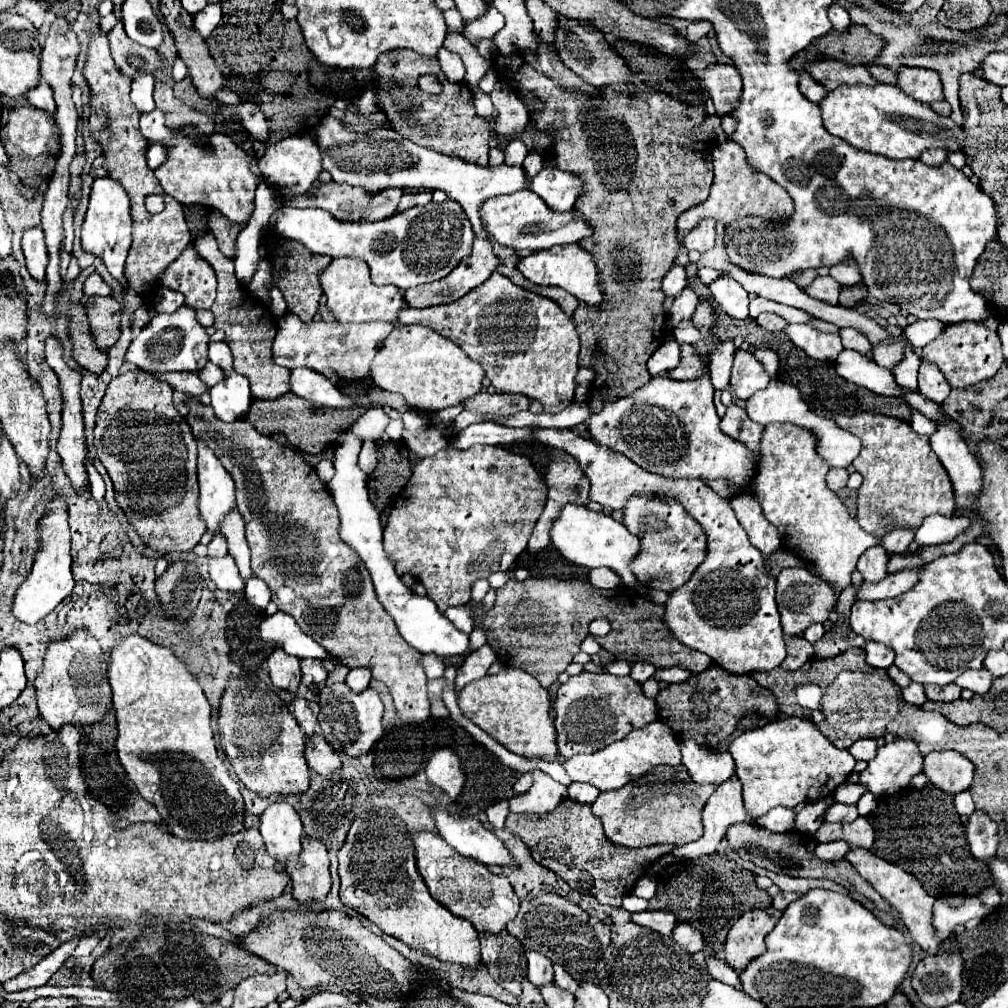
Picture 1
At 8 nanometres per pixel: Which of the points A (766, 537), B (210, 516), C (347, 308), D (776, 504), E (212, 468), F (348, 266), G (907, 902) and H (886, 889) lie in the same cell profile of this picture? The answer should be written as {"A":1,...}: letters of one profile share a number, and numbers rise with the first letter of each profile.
{"A":1,"B":2,"C":3,"D":4,"E":2,"F":3,"G":5,"H":5}

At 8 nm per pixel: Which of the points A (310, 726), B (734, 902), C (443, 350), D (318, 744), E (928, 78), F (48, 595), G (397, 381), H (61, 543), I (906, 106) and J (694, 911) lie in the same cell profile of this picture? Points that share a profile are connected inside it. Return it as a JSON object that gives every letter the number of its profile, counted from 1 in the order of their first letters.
{"A":1,"B":2,"C":3,"D":4,"E":5,"F":6,"G":3,"H":6,"I":7,"J":2}

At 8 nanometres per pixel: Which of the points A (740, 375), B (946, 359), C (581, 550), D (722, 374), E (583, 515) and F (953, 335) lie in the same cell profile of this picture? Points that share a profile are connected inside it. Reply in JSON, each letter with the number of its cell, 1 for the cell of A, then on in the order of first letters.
{"A":1,"B":2,"C":3,"D":4,"E":3,"F":2}

